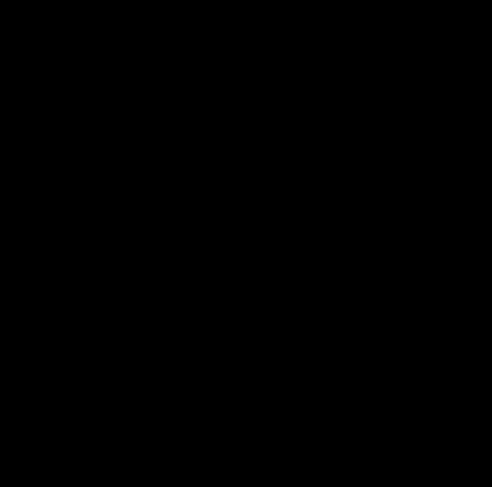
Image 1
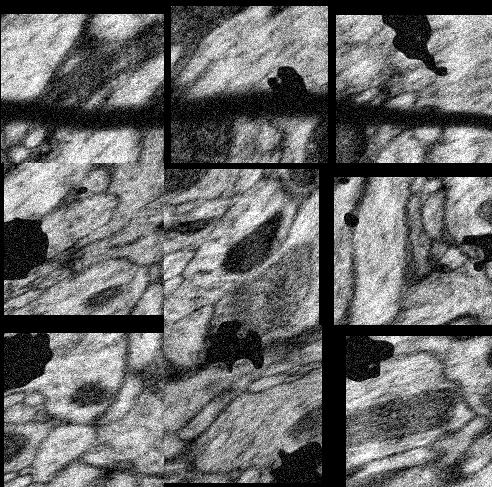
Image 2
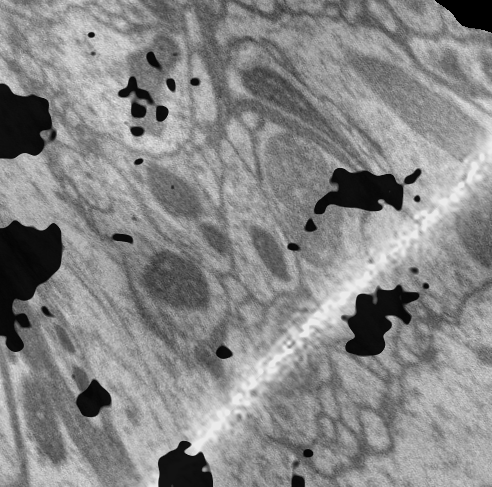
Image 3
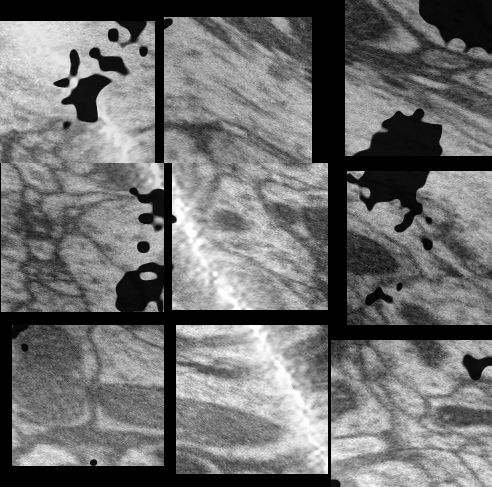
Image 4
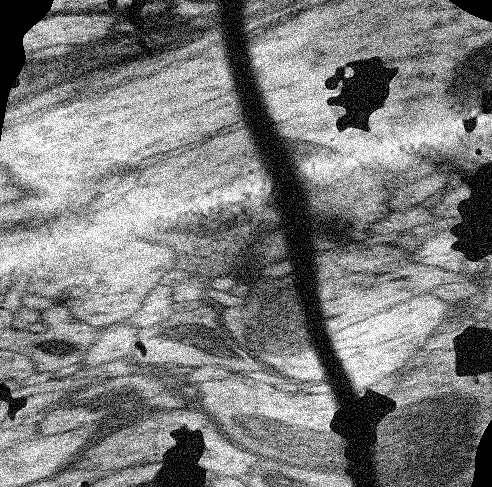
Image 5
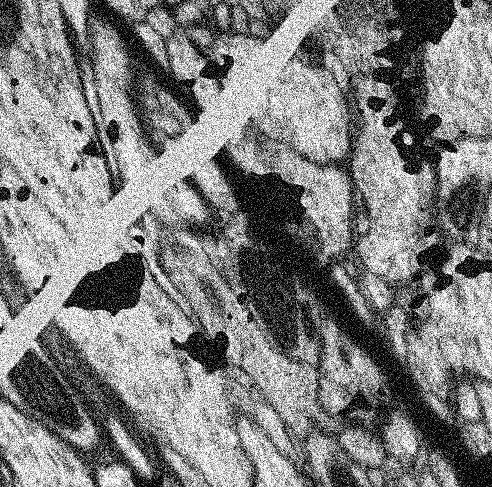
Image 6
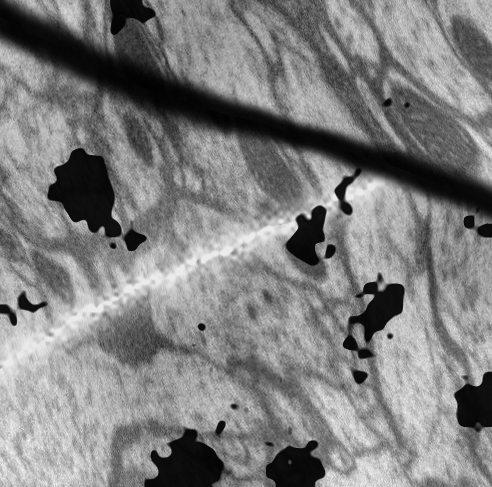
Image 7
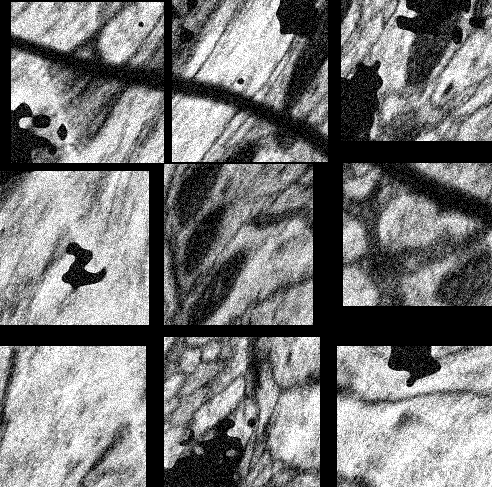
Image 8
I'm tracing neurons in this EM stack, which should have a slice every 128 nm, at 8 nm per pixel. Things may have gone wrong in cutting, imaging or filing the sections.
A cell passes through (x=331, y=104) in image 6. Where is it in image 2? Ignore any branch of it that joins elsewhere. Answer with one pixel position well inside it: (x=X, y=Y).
(x=381, y=254)

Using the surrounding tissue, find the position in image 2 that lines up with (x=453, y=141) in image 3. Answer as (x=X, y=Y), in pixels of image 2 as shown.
(x=437, y=392)

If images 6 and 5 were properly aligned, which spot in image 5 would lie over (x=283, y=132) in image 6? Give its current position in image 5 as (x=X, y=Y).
(x=350, y=342)

